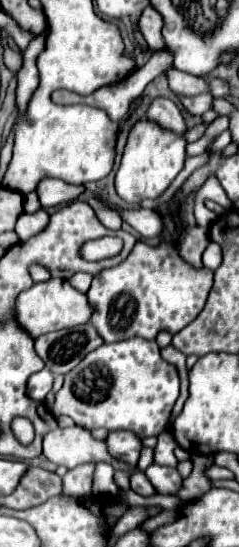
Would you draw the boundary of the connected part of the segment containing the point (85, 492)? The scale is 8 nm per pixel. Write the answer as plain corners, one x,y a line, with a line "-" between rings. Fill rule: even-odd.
83,464
69,470
63,480
63,496
67,498
87,498
91,494
91,474
93,464

